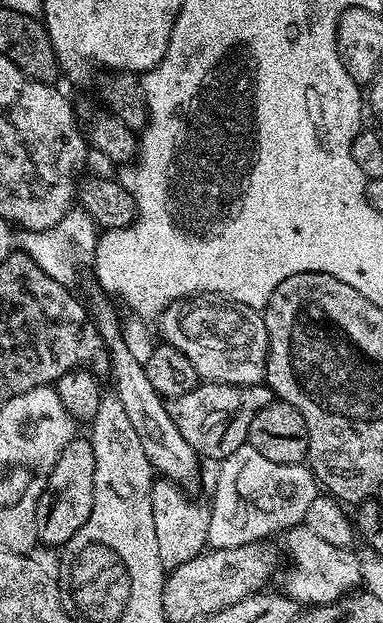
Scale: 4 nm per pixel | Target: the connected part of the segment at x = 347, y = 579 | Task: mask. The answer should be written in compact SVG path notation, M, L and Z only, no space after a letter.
M305 525L290 528L286 535L287 547L291 550L291 559L295 562L295 568L287 579L285 591L296 603L326 605L360 586L361 559L359 555L355 556L351 549L334 547L329 541L313 534Z

